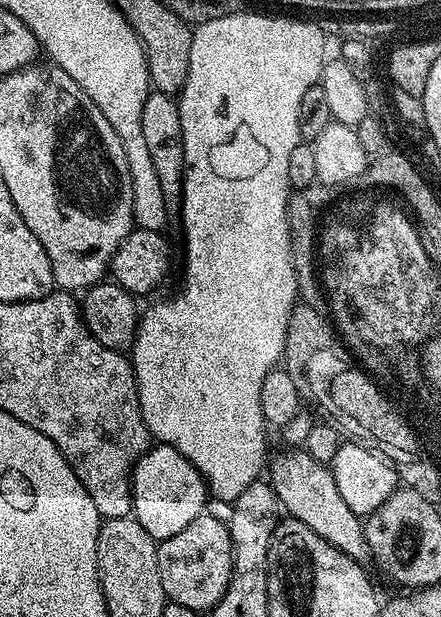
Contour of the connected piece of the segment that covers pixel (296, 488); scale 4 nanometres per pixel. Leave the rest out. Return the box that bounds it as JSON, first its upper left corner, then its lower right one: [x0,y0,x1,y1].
[266,450,369,562]

